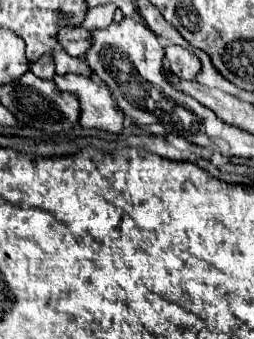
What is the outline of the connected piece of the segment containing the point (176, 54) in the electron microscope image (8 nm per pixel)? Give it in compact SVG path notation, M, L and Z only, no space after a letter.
M180 46L166 48L166 62L170 72L180 80L194 80L200 70L200 60Z

